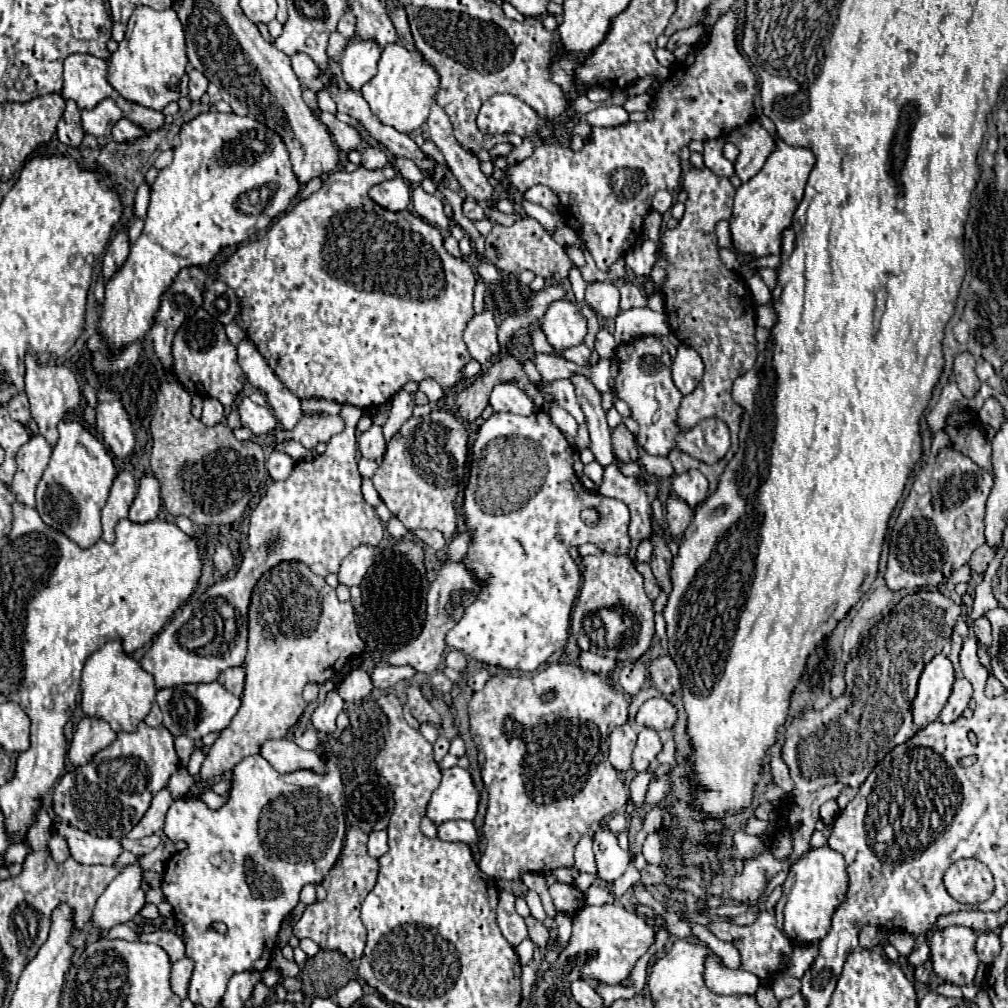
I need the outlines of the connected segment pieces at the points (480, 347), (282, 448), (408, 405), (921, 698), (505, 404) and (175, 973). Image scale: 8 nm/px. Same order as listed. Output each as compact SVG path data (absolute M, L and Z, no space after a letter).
M484 311L482 315L474 315L464 331L464 343L478 363L486 363L494 353L498 353L498 341L496 341L496 321L490 311Z
M288 439L288 441L284 441L284 443L276 443L276 445L274 445L274 451L280 451L280 453L290 455L294 461L302 461L302 459L306 457L306 449L302 447L302 443L292 441L292 439Z
M404 389L392 397L392 411L390 411L390 417L384 425L386 443L400 431L402 423L412 417L412 409L414 409L414 399Z
M938 653L932 657L918 679L918 691L912 701L912 713L914 713L914 725L918 729L926 727L926 723L932 723L938 719L942 707L946 705L952 685L954 685L954 665L944 655Z
M500 383L494 387L490 395L490 405L494 411L510 411L518 415L530 415L534 411L534 403L516 383Z
M186 957L180 959L180 961L176 961L176 963L172 963L170 985L172 985L172 991L180 999L186 999L188 997L188 983L190 983L192 967L194 967L194 963L190 963L190 959L186 959Z

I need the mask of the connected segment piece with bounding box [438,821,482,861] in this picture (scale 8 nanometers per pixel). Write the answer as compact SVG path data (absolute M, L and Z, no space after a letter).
M450 821L450 823L442 823L438 827L438 837L442 841L450 841L450 843L464 843L466 847L470 847L474 861L478 861L482 857L480 849L478 849L478 833L472 825L472 821Z

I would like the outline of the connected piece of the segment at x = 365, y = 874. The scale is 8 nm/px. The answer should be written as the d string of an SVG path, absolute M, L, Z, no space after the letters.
M352 827L346 833L346 843L336 865L328 871L322 881L326 889L326 899L322 903L312 903L306 907L300 921L294 925L294 935L298 939L312 939L320 945L320 949L332 949L344 953L350 961L360 959L366 945L366 929L360 921L360 905L366 895L374 889L378 877L378 859L368 853L366 847L368 835L360 827Z

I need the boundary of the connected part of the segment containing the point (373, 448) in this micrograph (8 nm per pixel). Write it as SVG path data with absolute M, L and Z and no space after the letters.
M372 425L366 433L362 433L358 439L358 449L360 449L362 457L372 459L372 461L380 461L386 451L386 443L382 439L382 427Z

